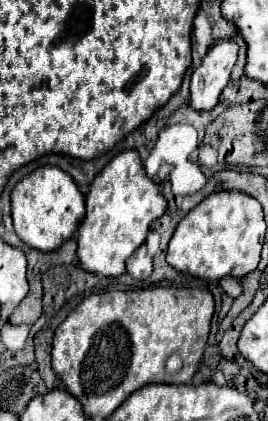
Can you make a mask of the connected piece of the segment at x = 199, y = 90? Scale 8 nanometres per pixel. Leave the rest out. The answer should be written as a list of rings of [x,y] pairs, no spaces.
[[[230,39],[218,41],[202,59],[202,65],[194,69],[190,81],[190,107],[196,111],[210,111],[218,103],[222,89],[228,83],[230,71],[236,63],[238,45]]]

